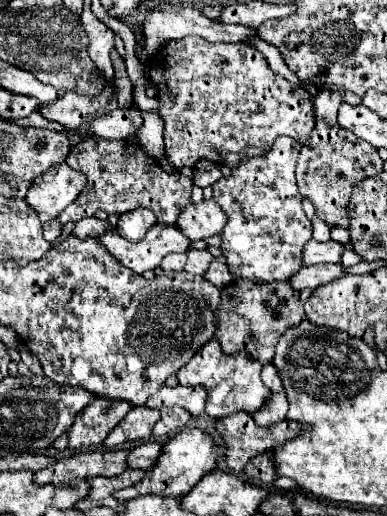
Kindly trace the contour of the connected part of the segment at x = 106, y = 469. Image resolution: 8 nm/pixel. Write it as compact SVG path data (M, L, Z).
M106 450L106 452L84 452L62 458L44 470L34 474L34 484L70 484L72 480L94 478L94 476L118 476L126 466L128 450Z

